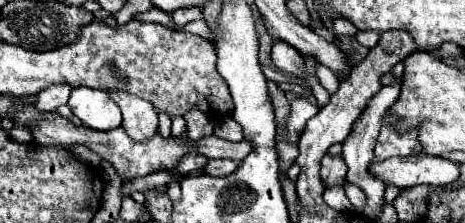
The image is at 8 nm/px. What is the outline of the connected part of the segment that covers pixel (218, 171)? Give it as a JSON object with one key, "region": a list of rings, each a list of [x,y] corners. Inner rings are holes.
{"region":[[[209,159],[203,173],[213,175],[213,177],[227,177],[237,169],[237,163],[231,159]]]}

